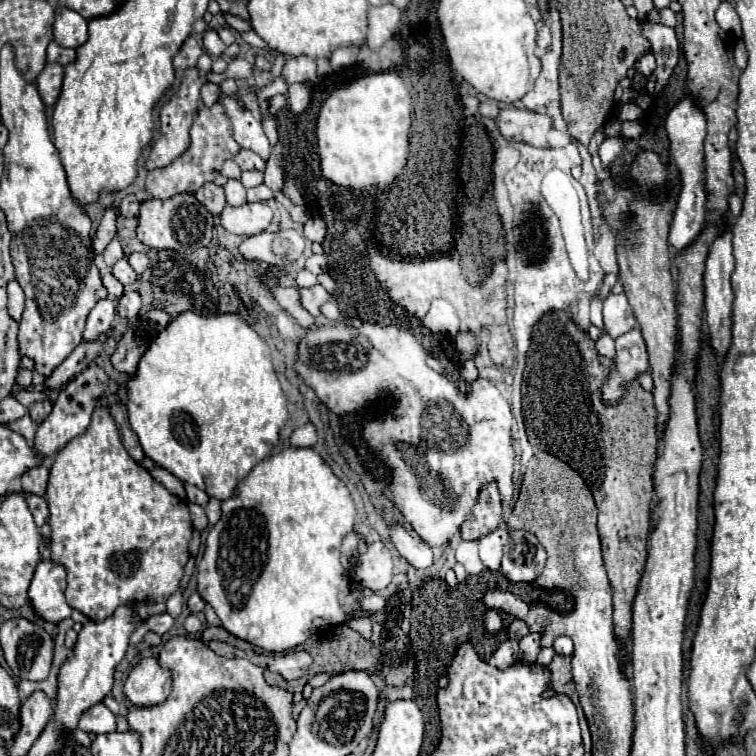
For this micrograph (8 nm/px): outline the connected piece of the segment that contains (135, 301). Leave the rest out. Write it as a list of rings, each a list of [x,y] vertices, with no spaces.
[[[127,289],[121,299],[119,299],[119,305],[117,305],[117,311],[121,317],[137,317],[141,309],[141,295],[137,291],[131,291]]]

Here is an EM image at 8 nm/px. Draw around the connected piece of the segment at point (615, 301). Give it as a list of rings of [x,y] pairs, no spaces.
[[[611,293],[609,297],[603,299],[603,321],[605,321],[605,329],[607,333],[617,339],[619,335],[631,331],[637,327],[635,315],[631,311],[631,305],[625,297],[625,293]]]

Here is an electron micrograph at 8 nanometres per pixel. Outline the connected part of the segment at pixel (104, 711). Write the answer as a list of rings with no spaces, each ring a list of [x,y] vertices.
[[[97,703],[81,715],[79,729],[87,731],[87,733],[95,733],[95,735],[111,733],[111,731],[115,731],[115,725],[117,725],[115,719],[117,719],[115,713],[111,713],[103,703]]]

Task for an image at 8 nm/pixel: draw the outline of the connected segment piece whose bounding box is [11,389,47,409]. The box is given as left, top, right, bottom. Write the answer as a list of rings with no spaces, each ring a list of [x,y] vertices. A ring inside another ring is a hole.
[[[20,390],[17,393],[11,393],[15,395],[15,398],[27,409],[29,409],[33,403],[37,403],[37,401],[45,401],[47,399],[47,395],[45,393],[41,393],[41,391],[29,391],[27,390]]]

